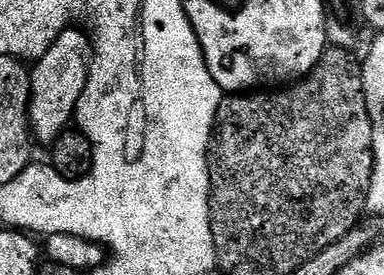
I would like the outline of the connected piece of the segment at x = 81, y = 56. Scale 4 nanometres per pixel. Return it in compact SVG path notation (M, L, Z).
M81 29L66 30L33 63L30 70L30 109L28 126L33 137L46 144L52 144L75 121L78 113L78 101L88 84L92 46L87 35Z

